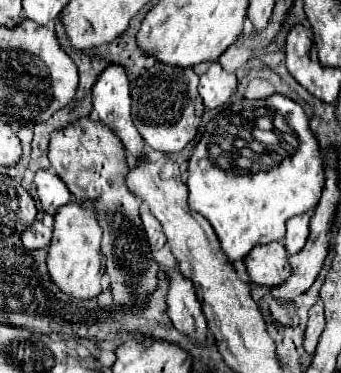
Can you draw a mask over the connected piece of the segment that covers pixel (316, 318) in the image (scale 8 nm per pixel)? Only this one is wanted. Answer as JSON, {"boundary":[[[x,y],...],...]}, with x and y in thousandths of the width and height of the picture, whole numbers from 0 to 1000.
{"boundary":[[[930,807],[918,823],[912,823],[912,839],[906,839],[906,871],[900,871],[900,887],[894,887],[894,936],[906,952],[924,946],[930,936],[930,920],[935,920],[935,903],[953,882],[953,839],[947,839],[947,812]]]}

